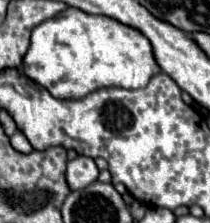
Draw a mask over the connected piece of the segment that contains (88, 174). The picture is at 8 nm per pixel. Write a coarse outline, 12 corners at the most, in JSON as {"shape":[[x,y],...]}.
{"shape":[[92,157],[68,161],[66,181],[72,191],[98,179]]}

